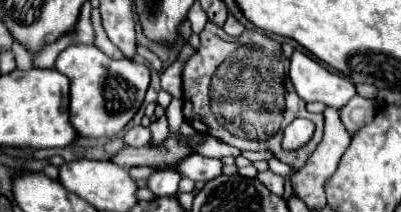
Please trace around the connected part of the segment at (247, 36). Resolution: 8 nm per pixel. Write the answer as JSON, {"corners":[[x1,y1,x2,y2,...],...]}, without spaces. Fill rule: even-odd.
{"corners":[[207,22,199,36,201,48,183,68,185,122,199,134,213,136,239,150,271,150,281,162,301,168,323,138,325,118,323,114,307,112,305,100,297,96,289,80,289,60,283,54,281,44,261,30,245,30,239,38,233,38,213,22],[195,80,201,82,199,88,195,88],[297,116,309,118,315,124,315,134,305,146,279,152,283,130]]}

